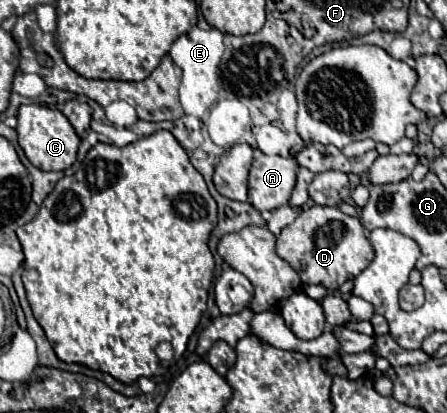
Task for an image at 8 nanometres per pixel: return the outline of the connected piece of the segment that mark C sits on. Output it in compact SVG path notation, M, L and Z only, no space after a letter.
M36 103L22 105L18 111L16 131L18 131L18 143L24 149L26 157L42 171L64 171L76 161L80 137L76 135L74 127L60 109L48 105L36 105Z

